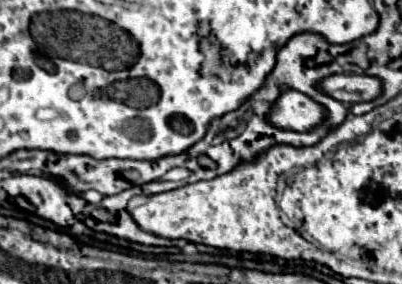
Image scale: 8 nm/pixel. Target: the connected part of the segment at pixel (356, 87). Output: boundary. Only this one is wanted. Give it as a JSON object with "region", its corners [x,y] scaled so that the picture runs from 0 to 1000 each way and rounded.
{"region":[[[828,261],[803,275],[789,296],[794,317],[803,317],[813,338],[858,359],[918,359],[948,331],[948,289],[928,268],[868,268],[868,261]]]}

